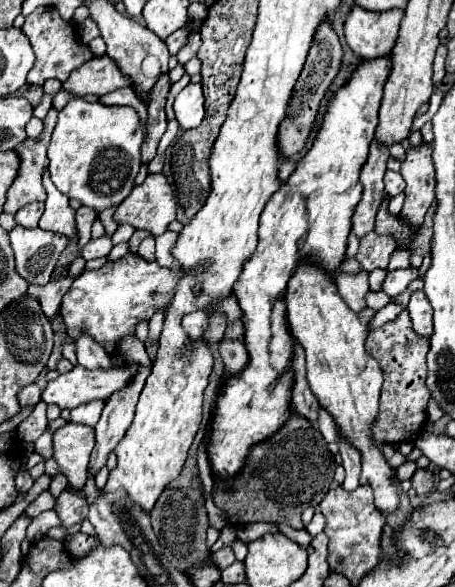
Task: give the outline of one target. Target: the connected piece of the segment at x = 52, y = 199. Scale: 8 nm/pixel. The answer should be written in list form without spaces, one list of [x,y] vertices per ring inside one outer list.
[[[47,169],[43,173],[43,187],[47,191],[47,201],[45,201],[45,213],[41,217],[41,229],[57,231],[57,233],[63,233],[63,235],[69,237],[69,245],[67,245],[65,253],[61,255],[61,259],[59,259],[55,271],[53,271],[53,277],[57,277],[57,273],[77,257],[75,209],[71,209],[67,197],[61,195],[61,191],[57,191],[55,185],[51,185]]]

